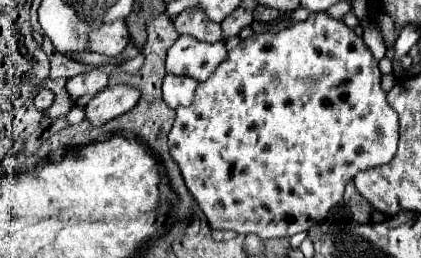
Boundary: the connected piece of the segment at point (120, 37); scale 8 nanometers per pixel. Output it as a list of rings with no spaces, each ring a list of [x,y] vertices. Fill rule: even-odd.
[[[114,21],[110,25],[102,25],[100,29],[94,29],[88,35],[88,51],[106,55],[106,57],[118,57],[124,47],[128,45],[130,35],[124,25],[124,21]]]

